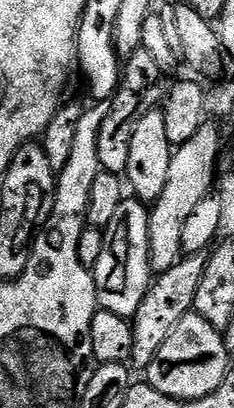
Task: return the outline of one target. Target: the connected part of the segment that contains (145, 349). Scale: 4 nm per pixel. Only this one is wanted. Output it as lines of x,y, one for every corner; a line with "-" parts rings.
205,253
187,254
170,271
159,274
153,280
153,285
131,320
134,347
131,348
129,360
133,366
148,366
178,320
195,308
198,283
201,282
207,262

